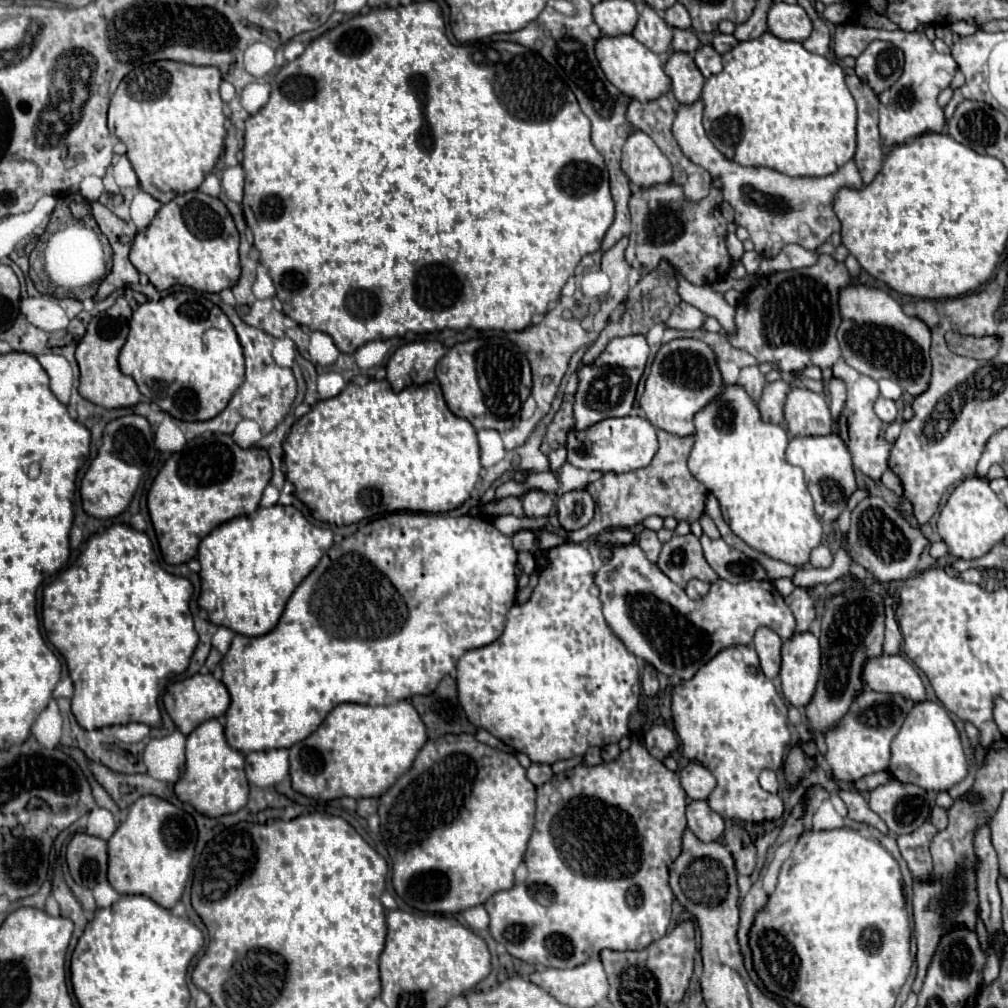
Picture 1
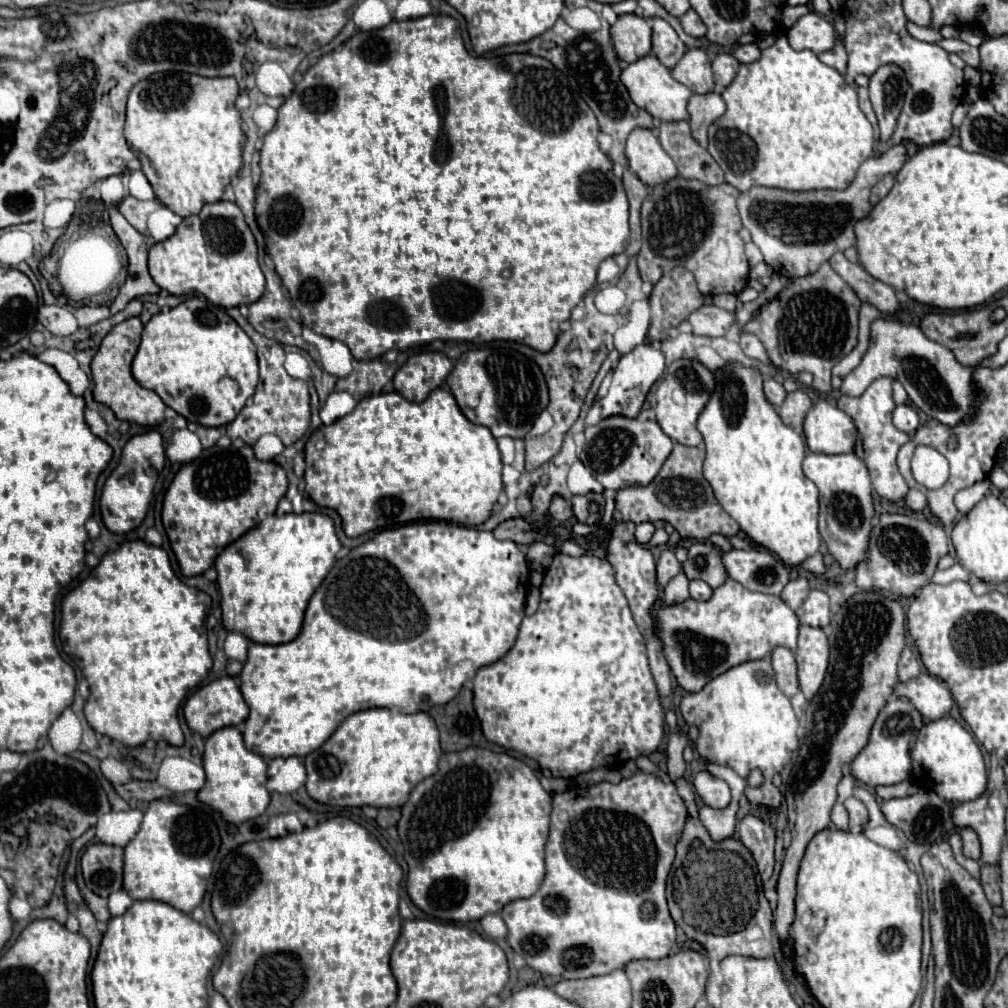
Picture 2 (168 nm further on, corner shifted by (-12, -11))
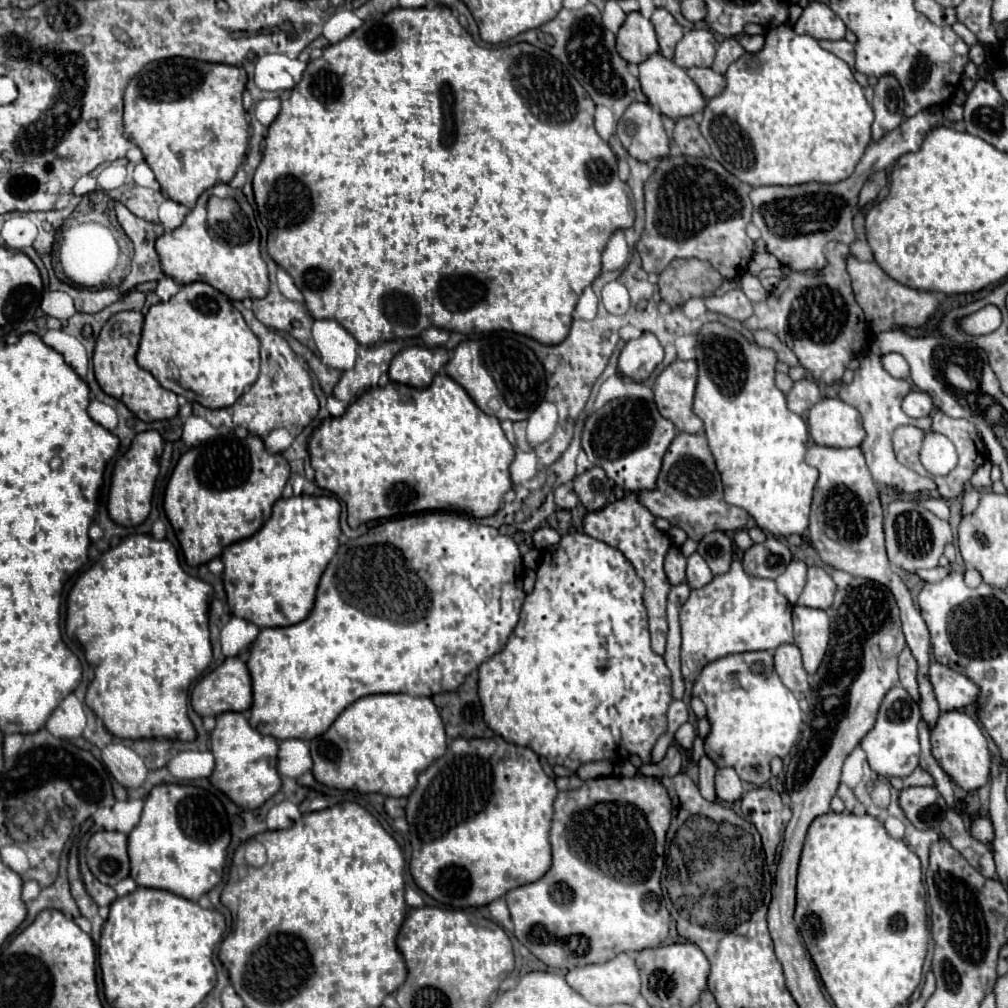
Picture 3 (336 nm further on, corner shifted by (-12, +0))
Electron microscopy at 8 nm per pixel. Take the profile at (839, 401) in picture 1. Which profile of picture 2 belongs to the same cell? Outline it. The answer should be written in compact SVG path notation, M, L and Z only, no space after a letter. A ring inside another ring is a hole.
M880 316L872 322L870 328L870 344L858 368L854 368L840 386L840 392L846 396L860 396L876 378L888 376L898 380L910 400L930 418L942 424L958 424L958 420L966 420L972 416L972 400L974 400L974 382L970 368L958 364L954 354L942 344L924 336L924 332L914 326L900 322L896 318Z

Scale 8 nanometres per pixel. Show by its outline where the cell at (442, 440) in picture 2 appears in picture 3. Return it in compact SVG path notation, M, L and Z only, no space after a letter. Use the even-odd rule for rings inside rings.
M438 373L430 387L412 389L412 403L402 401L402 393L398 383L370 389L342 417L324 419L308 443L318 487L332 491L346 503L352 529L374 519L406 517L420 511L452 511L474 515L476 519L494 515L504 493L512 489L508 467L516 453L500 421L494 415L482 413L466 389L444 373Z

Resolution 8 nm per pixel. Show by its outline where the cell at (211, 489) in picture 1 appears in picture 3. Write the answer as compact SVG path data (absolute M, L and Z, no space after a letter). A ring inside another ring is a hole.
M234 433L218 435L200 447L188 449L180 457L164 495L164 511L176 531L188 565L204 565L214 557L220 557L228 545L252 537L270 519L272 505L282 497L288 477L288 461L282 455L270 455L256 435L248 435L246 439L238 439Z

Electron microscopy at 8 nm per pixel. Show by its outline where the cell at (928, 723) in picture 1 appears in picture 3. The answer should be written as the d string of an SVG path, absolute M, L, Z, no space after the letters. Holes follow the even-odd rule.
M962 711L942 713L942 717L938 719L938 725L934 727L934 733L930 733L930 743L932 743L932 755L936 757L936 761L964 791L980 789L990 781L988 743L978 723L970 715Z

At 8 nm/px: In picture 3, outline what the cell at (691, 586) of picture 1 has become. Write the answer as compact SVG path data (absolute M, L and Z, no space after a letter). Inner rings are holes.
M692 553L688 557L688 569L686 569L686 579L688 579L688 587L690 589L700 589L704 585L708 585L712 581L712 571L706 565L704 557L700 553Z

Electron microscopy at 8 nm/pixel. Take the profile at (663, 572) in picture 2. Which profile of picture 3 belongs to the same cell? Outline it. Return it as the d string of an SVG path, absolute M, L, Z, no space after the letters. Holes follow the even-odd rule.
M674 545L666 557L666 575L670 585L680 585L686 583L686 557L680 553L680 549Z

